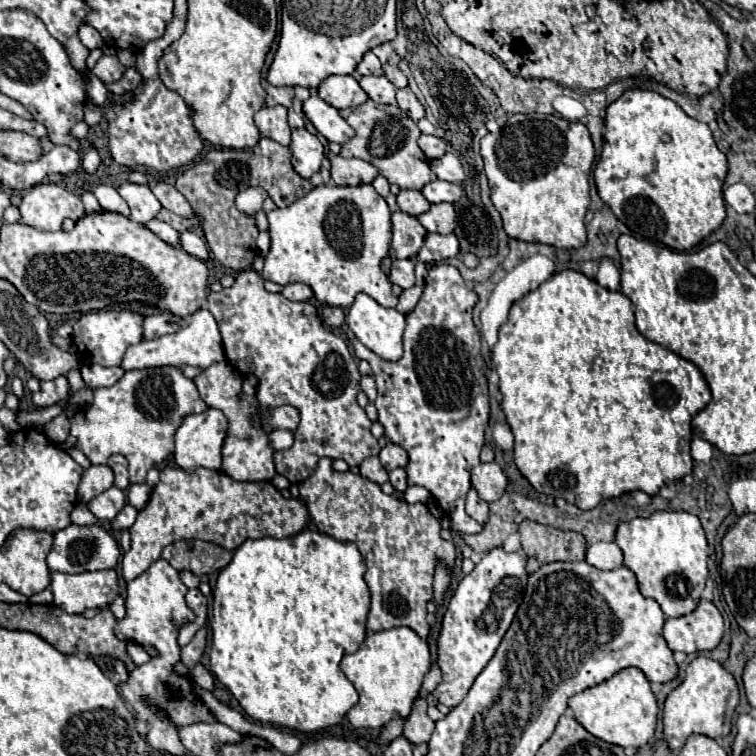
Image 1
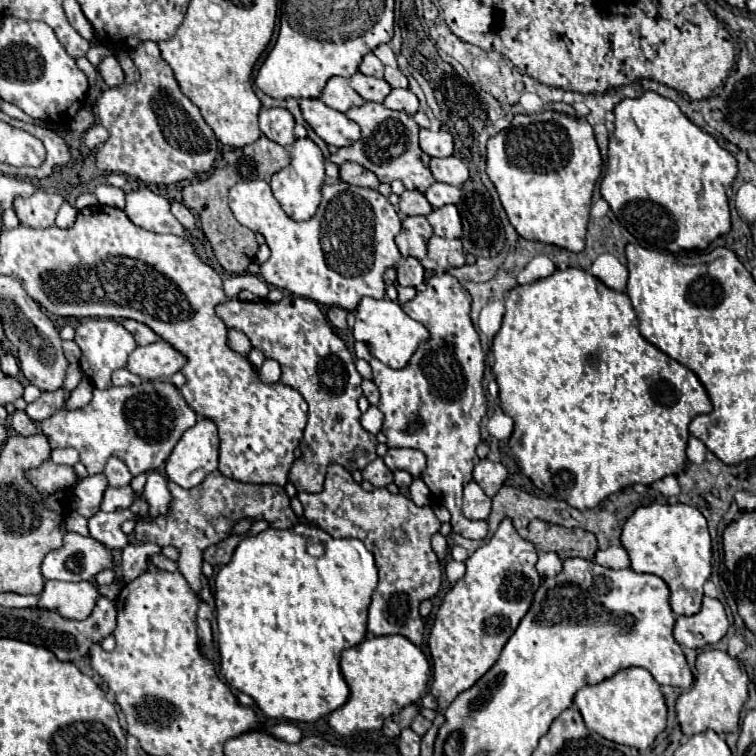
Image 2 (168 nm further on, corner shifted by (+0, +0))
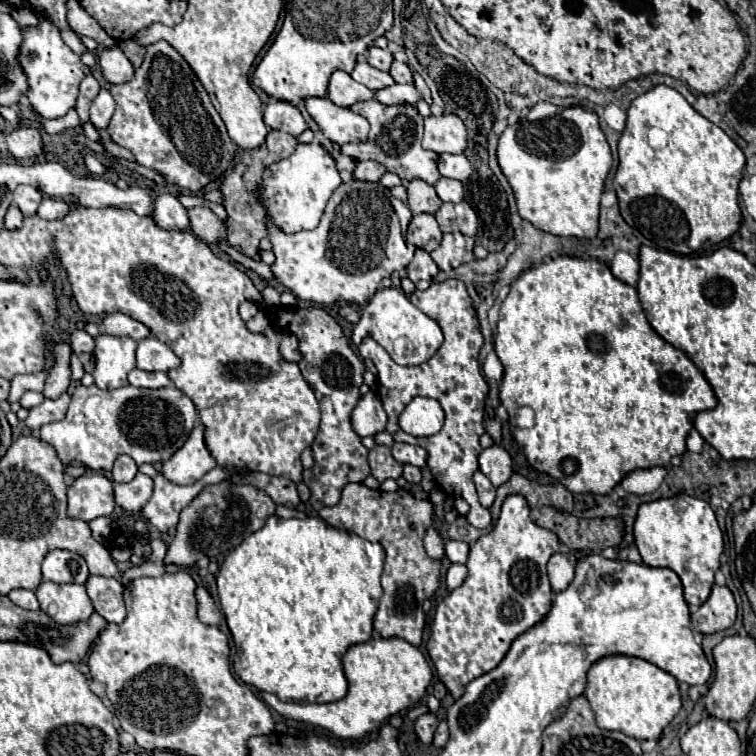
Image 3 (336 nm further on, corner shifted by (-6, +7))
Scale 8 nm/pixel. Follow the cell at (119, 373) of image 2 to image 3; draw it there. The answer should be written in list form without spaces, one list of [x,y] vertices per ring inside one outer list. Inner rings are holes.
[[[134,368],[128,374],[128,380],[132,386],[138,386],[138,388],[164,388],[172,384],[166,372],[144,372],[140,368]]]

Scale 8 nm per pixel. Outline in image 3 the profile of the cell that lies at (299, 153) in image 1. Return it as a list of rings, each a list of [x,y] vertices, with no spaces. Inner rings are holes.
[[[298,144],[292,156],[266,166],[264,170],[264,204],[274,226],[286,234],[314,230],[320,224],[326,202],[342,184],[332,156],[320,144]]]

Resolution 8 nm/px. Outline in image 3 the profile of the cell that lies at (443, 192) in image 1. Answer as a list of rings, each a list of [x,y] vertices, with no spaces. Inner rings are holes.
[[[440,178],[440,180],[434,184],[434,188],[436,188],[436,194],[440,196],[442,202],[454,202],[454,204],[458,204],[458,202],[464,200],[464,186],[462,186],[462,182],[458,182],[458,180]]]

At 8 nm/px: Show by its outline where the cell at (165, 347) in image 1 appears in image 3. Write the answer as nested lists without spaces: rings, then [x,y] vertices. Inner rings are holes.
[[[148,336],[138,342],[136,366],[146,372],[154,372],[154,370],[168,372],[174,366],[178,366],[178,356],[164,342],[158,342],[158,338]]]

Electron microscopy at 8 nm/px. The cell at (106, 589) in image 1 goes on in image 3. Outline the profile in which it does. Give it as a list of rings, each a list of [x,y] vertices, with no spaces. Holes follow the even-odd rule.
[[[42,582],[36,588],[36,598],[40,610],[58,624],[76,624],[90,618],[94,612],[84,586],[58,586],[54,582]]]

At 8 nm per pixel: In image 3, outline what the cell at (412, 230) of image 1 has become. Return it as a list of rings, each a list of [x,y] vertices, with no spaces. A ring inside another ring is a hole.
[[[434,214],[414,216],[408,230],[406,230],[406,240],[410,244],[414,244],[416,248],[432,252],[442,240],[442,232],[438,228],[438,222],[436,222]]]

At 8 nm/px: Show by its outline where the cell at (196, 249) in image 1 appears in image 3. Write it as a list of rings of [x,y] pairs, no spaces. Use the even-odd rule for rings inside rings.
[[[160,194],[154,200],[154,216],[164,230],[190,230],[190,218],[180,200],[172,194]]]

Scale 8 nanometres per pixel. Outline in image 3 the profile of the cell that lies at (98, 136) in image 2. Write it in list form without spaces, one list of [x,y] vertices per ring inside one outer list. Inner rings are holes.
[[[102,88],[100,94],[90,104],[90,122],[98,130],[102,130],[102,128],[108,126],[112,114],[114,114],[114,98],[112,98],[108,88]]]

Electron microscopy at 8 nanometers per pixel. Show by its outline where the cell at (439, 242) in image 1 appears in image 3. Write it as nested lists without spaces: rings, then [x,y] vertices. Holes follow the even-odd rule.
[[[460,232],[444,234],[440,246],[432,252],[432,258],[434,258],[434,262],[438,264],[440,270],[450,272],[450,270],[458,268],[460,264],[474,260],[472,246],[474,246],[474,240],[460,234]]]

